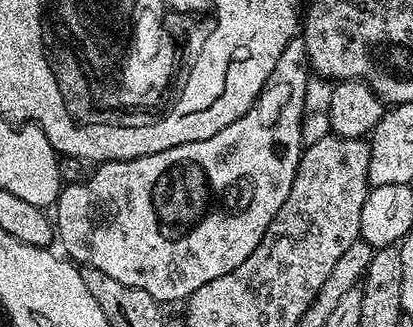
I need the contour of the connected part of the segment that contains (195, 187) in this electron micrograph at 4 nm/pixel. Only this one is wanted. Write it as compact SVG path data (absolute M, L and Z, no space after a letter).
M294 37L283 49L283 53L279 53L279 61L275 61L275 69L271 69L271 77L267 77L267 81L260 87L259 97L255 102L249 104L249 111L243 113L243 117L231 121L231 125L227 125L227 129L219 129L219 133L215 133L215 137L175 145L171 149L163 149L159 153L151 153L143 157L115 159L109 163L102 163L94 170L97 172L90 179L85 179L82 183L73 183L70 187L69 184L62 186L61 194L57 196L55 204L55 212L57 211L55 235L59 243L61 239L62 249L60 248L60 250L74 264L94 267L107 273L107 277L115 277L115 281L123 281L123 285L143 289L143 293L151 293L151 297L155 297L157 302L162 305L177 302L180 304L182 301L188 300L189 296L195 293L195 289L215 281L215 277L223 277L223 273L231 273L231 269L235 269L235 265L243 265L243 261L247 261L247 257L251 257L255 245L259 245L263 233L267 233L267 225L271 225L271 221L275 217L275 213L279 213L283 201L287 201L287 193L291 193L291 181L295 181L295 173L303 150L301 141L303 93L307 90L310 74L311 68L305 52L305 40L301 37Z

